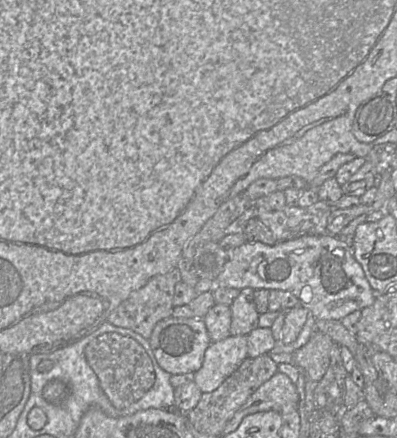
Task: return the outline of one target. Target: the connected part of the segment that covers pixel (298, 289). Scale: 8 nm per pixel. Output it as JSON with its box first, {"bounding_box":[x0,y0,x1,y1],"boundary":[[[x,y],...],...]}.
{"bounding_box":[216,235,378,321],"boundary":[[[305,235],[266,245],[246,242],[227,253],[227,261],[216,279],[217,286],[289,291],[315,319],[340,321],[356,310],[371,306],[378,296],[365,277],[350,247],[337,235]]]}

